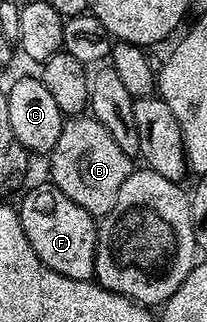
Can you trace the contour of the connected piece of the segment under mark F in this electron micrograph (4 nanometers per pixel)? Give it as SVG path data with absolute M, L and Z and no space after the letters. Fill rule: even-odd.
M51 184L36 186L23 191L24 199L18 205L22 232L30 240L30 248L46 268L66 276L70 280L93 281L96 272L96 228L97 219L86 208L78 208L70 196Z

